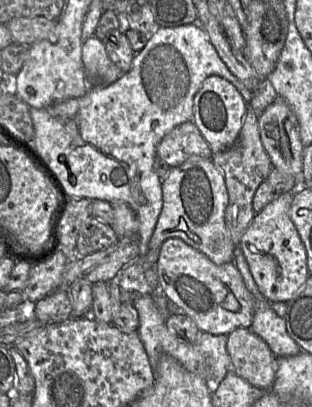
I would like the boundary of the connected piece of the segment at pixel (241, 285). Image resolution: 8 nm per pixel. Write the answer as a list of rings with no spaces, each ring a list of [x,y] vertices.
[[[168,238],[161,245],[156,271],[160,290],[195,321],[200,331],[228,335],[238,327],[250,328],[256,302],[234,261],[217,265],[182,239]]]

